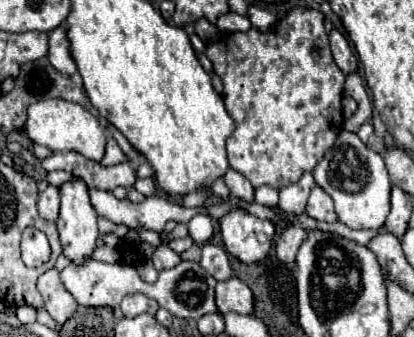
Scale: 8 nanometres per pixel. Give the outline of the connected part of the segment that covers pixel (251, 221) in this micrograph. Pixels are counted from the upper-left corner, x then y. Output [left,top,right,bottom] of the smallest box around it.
[219,212,275,264]

